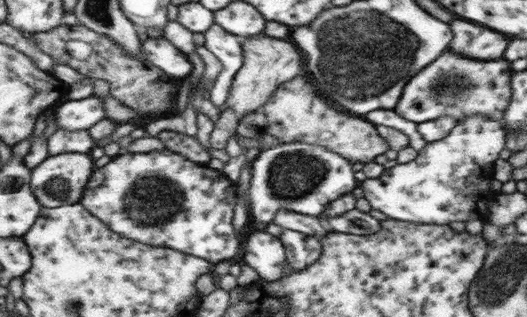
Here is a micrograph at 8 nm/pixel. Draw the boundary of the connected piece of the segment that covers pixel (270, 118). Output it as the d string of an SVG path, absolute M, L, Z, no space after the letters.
M294 77L278 85L278 88L274 89L272 95L268 97L268 102L258 107L258 111L262 111L266 116L263 133L272 142L278 140L278 143L300 142L324 146L326 149L334 149L334 153L342 153L341 156L350 163L370 162L370 159L374 159L376 155L388 151L386 140L374 131L372 122L368 123L368 121L338 113L316 95L314 87L304 77L298 77L298 79Z

